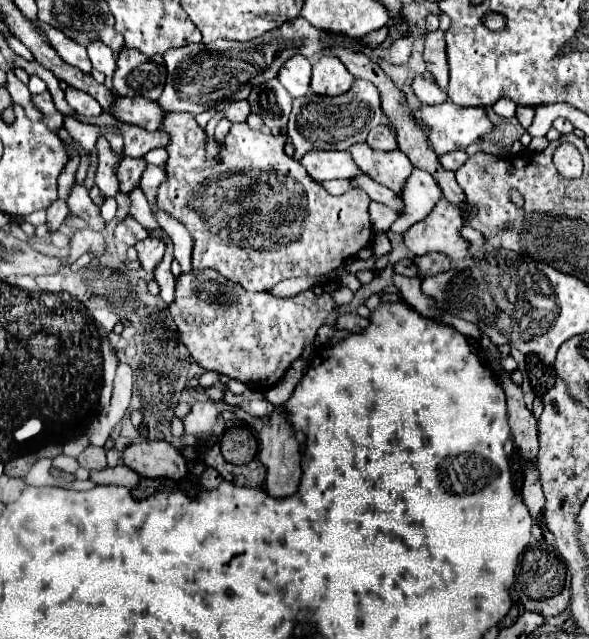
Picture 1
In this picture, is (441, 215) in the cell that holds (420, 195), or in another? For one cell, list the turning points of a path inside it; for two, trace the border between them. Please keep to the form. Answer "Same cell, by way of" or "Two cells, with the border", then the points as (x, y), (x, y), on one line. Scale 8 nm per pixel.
Two cells, with the border (402, 234), (415, 223), (425, 219), (434, 209), (434, 206), (443, 198)

